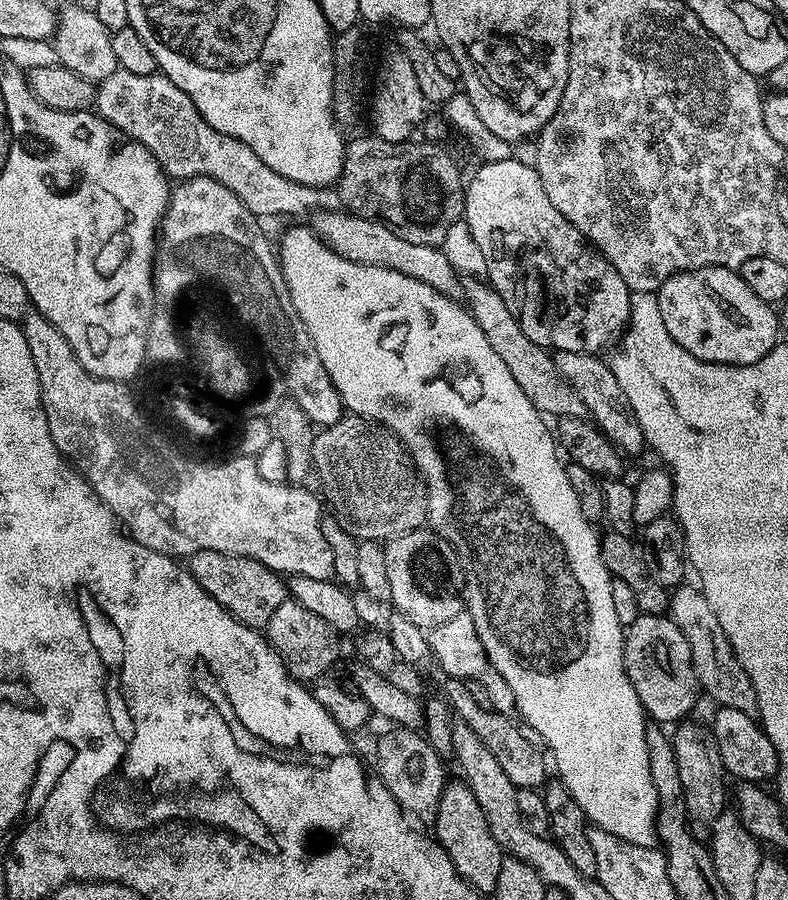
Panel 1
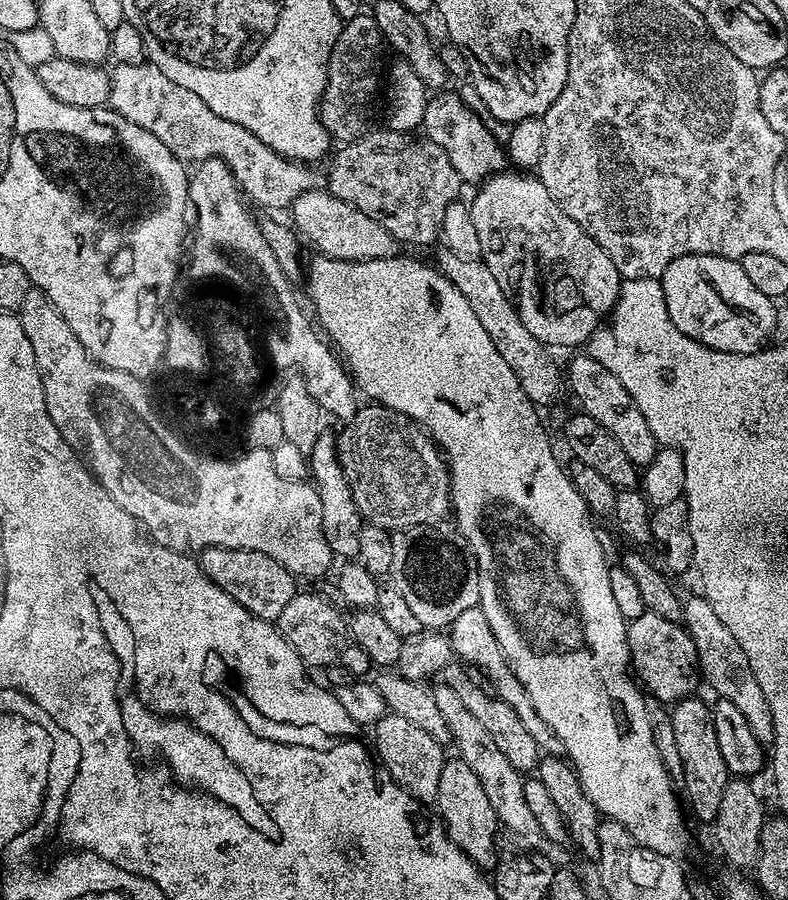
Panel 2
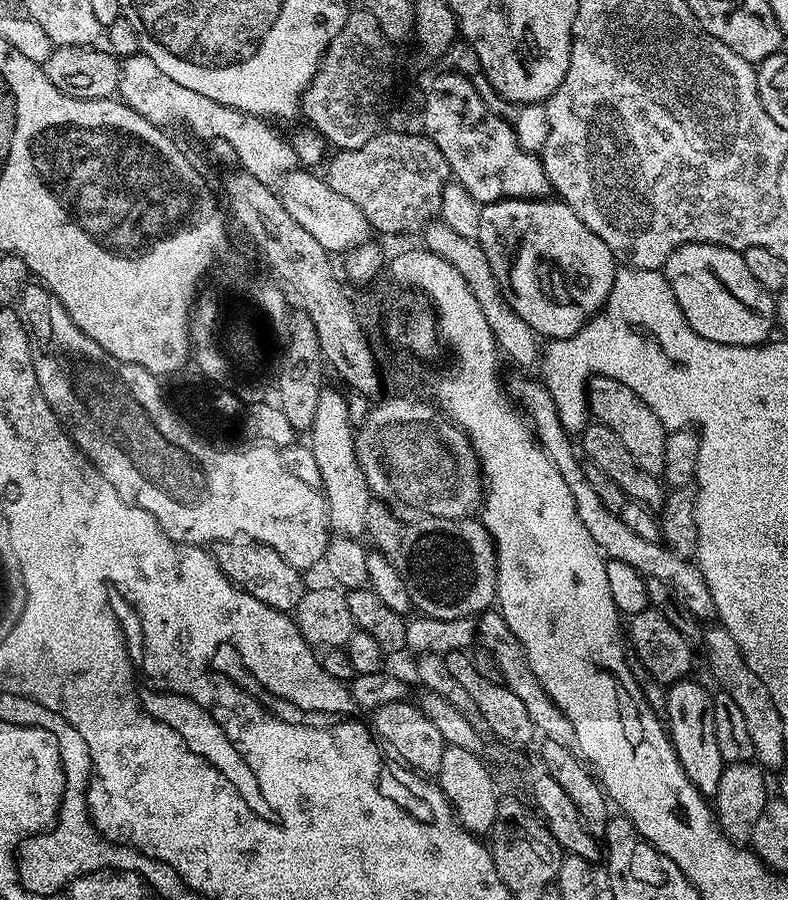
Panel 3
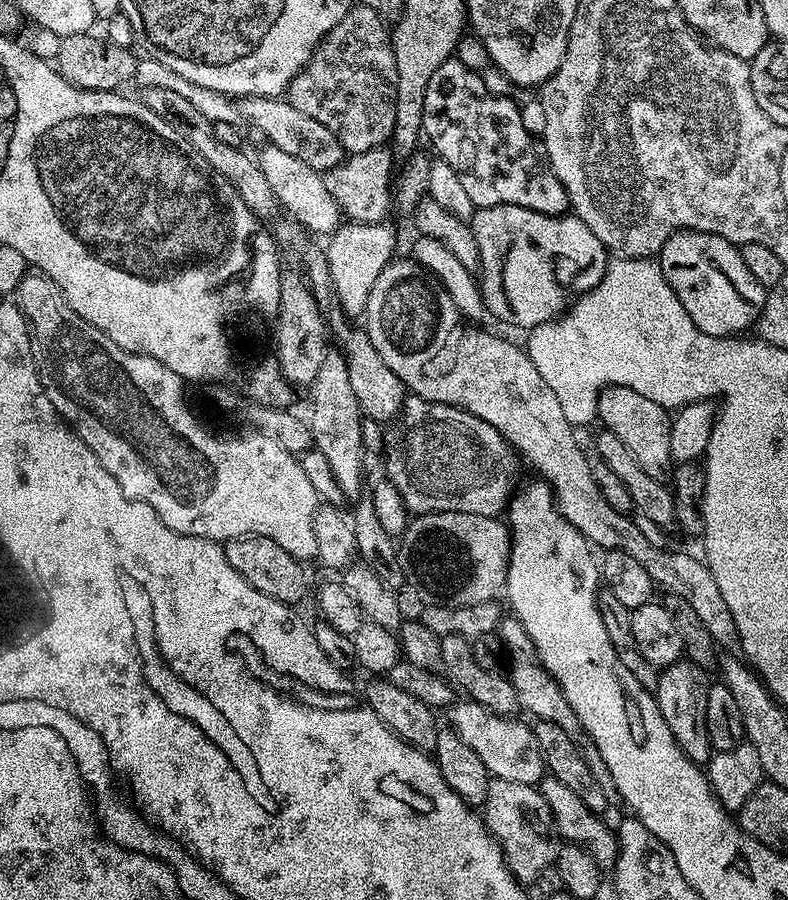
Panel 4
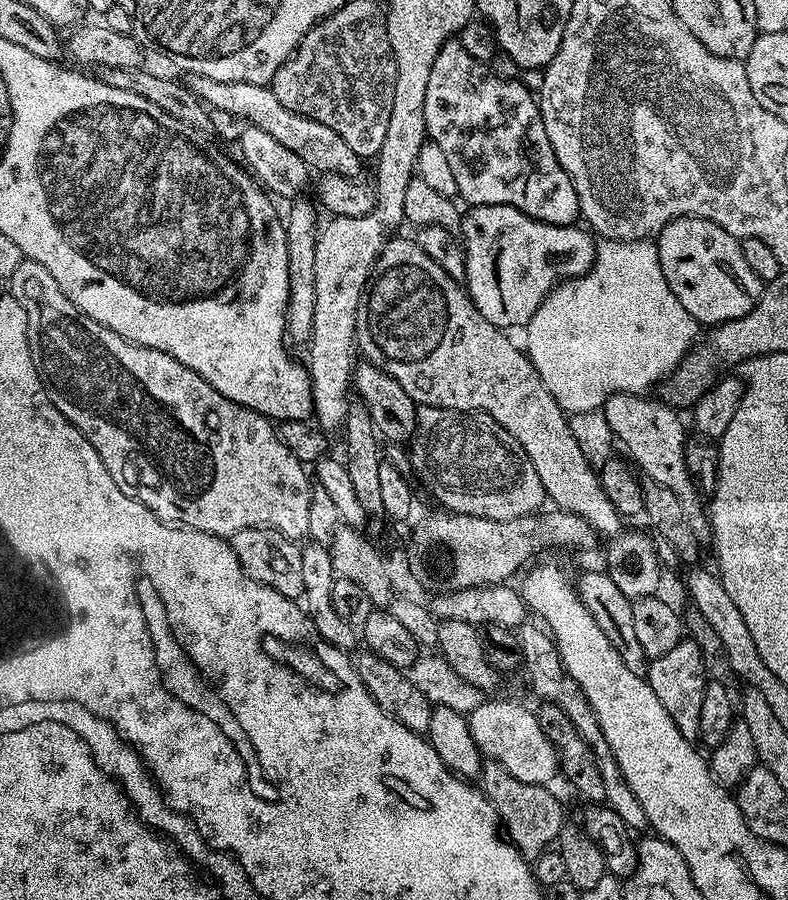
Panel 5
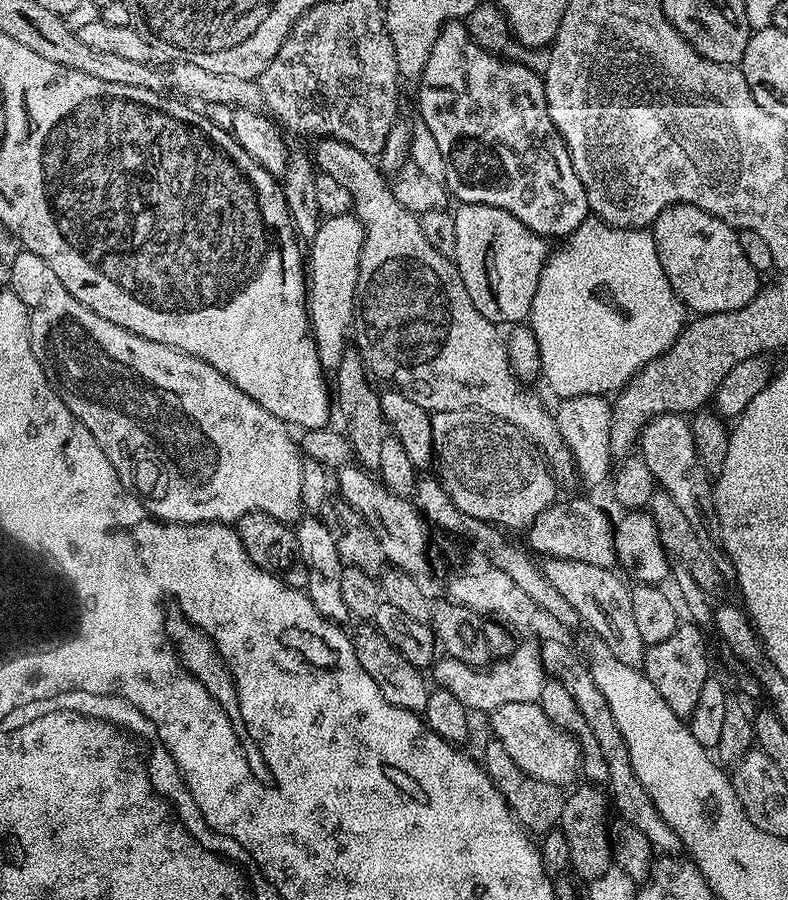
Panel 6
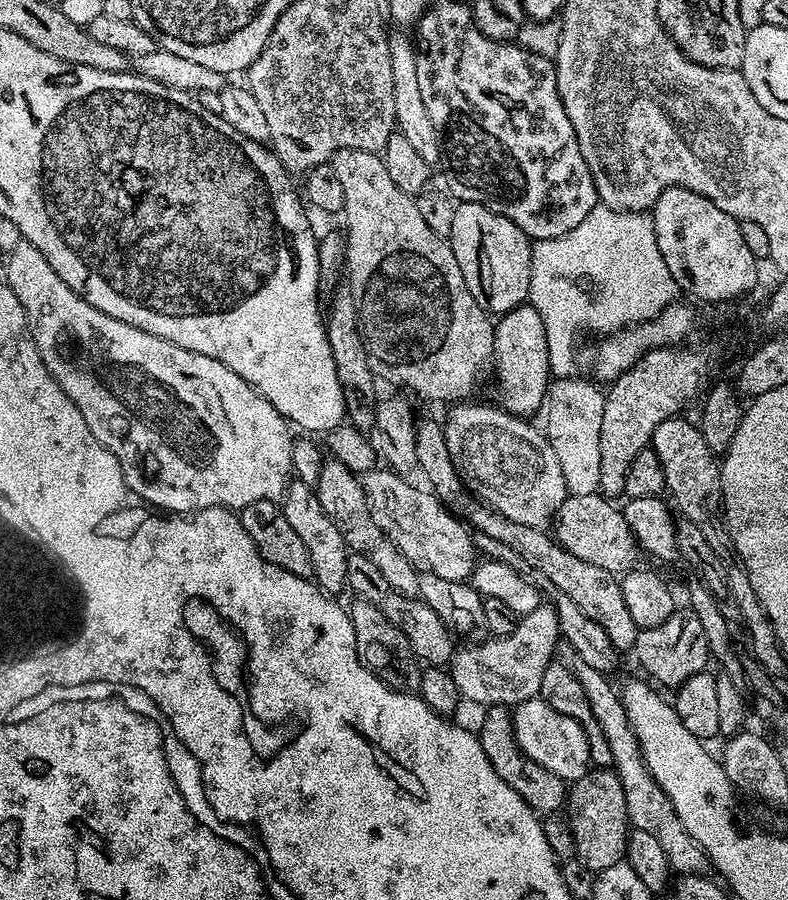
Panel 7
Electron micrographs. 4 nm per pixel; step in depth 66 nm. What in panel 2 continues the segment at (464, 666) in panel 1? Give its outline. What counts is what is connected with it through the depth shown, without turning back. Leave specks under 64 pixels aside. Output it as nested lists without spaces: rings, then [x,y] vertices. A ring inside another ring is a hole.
[[[478,606],[470,610],[462,610],[462,614],[458,614],[458,618],[450,626],[450,639],[453,653],[465,665],[471,666],[473,669],[481,668],[488,675],[487,683],[490,688],[490,683],[492,683],[493,688],[491,691],[499,700],[506,702],[510,706],[510,710],[514,710],[514,714],[518,714],[522,726],[526,726],[526,734],[530,734],[530,738],[534,738],[541,753],[555,753],[558,748],[556,733],[550,730],[550,726],[546,726],[546,722],[542,722],[542,718],[538,716],[538,710],[534,710],[534,706],[530,702],[530,694],[526,692],[522,682],[518,680],[514,670],[506,662],[506,654],[502,654],[502,646],[498,646],[498,642],[494,638],[494,630],[490,630],[490,622],[486,622],[486,614],[482,614],[482,610]]]

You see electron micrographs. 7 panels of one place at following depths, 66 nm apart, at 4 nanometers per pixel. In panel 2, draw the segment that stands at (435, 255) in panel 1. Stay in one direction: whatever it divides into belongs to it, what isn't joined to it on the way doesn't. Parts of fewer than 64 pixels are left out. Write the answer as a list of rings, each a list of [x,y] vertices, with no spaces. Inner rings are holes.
[[[327,190],[306,192],[290,207],[291,223],[295,231],[305,241],[316,247],[317,253],[332,260],[381,260],[387,256],[395,256],[398,252],[398,241],[386,230],[386,226],[378,226],[374,218],[366,218],[362,210],[342,202],[342,198],[332,195]]]

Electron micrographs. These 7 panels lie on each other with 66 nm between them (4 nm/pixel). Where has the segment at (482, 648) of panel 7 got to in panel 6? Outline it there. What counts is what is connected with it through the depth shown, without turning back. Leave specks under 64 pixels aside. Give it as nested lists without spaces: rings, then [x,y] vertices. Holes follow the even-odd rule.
[[[536,642],[520,644],[509,656],[504,656],[501,660],[493,659],[483,668],[472,668],[466,662],[458,662],[454,657],[444,654],[433,663],[430,676],[435,687],[445,688],[450,694],[454,694],[454,698],[462,702],[462,706],[472,714],[491,714],[498,706],[506,706],[506,702],[537,703],[546,679],[540,646]]]

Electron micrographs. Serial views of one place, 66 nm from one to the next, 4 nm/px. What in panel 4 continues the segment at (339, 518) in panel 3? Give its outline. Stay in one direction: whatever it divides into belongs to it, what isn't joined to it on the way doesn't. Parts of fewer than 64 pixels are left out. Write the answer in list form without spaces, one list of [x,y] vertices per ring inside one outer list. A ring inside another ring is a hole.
[[[328,350],[313,382],[308,387],[310,393],[309,428],[315,451],[320,452],[334,472],[347,499],[357,499],[362,488],[362,413],[357,404],[354,390],[351,389],[350,376],[347,373],[344,354],[339,350]]]

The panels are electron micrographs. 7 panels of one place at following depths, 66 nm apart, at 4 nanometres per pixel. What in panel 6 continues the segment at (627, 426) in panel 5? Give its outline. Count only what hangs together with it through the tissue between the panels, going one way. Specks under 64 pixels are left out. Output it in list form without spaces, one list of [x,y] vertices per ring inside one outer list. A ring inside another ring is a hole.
[[[668,413],[649,420],[640,432],[638,452],[650,467],[659,487],[669,493],[703,539],[719,537],[715,485],[707,468],[698,458],[691,423],[681,413]]]

